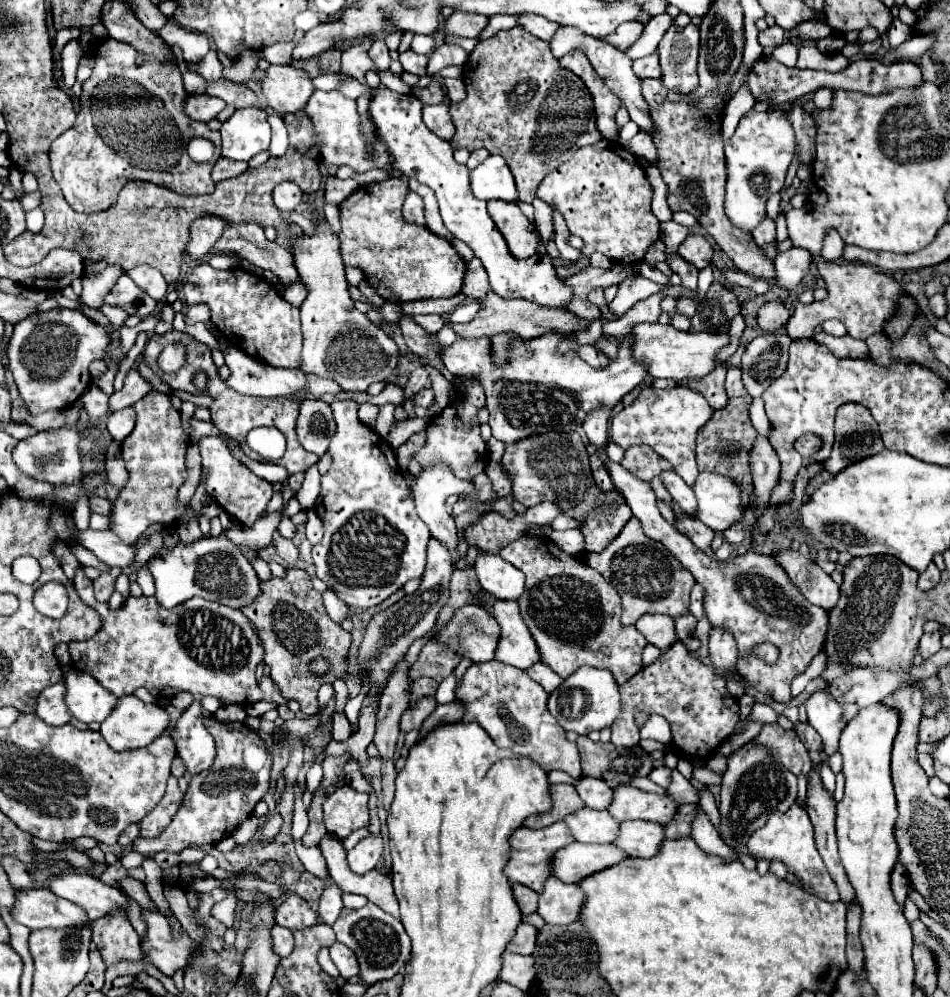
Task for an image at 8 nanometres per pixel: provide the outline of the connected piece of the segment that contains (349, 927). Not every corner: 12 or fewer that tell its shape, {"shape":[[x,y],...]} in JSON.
{"shape":[[370,901],[332,929],[360,973],[396,975],[410,957],[400,919]]}

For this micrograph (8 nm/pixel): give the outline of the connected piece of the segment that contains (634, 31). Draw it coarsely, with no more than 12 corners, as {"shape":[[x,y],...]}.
{"shape":[[622,23],[608,43],[626,51],[640,35],[644,25]]}

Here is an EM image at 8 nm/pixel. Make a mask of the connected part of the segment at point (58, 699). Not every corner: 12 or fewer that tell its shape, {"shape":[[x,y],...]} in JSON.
{"shape":[[64,679],[40,693],[36,715],[64,725],[72,715],[64,705]]}

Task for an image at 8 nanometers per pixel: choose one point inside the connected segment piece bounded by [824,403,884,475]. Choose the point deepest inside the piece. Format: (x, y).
(857, 436)

